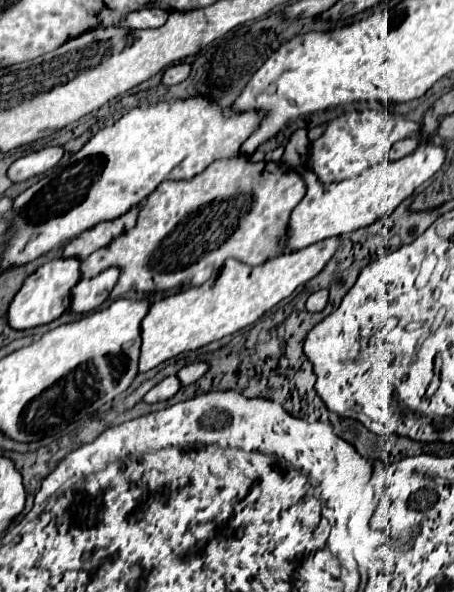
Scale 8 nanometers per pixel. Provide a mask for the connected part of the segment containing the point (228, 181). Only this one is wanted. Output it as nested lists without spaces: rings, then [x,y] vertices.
[[[245,153],[213,161],[205,171],[201,171],[193,179],[163,181],[147,197],[145,207],[141,207],[137,225],[115,237],[109,245],[97,249],[83,261],[83,277],[93,277],[103,269],[117,265],[121,269],[121,277],[117,281],[119,285],[111,293],[111,299],[117,299],[131,289],[155,293],[175,287],[201,285],[229,257],[235,257],[249,265],[261,265],[263,261],[283,253],[291,211],[305,197],[305,193],[307,187],[301,175],[285,171],[279,163],[263,163],[261,171],[257,173],[257,163],[253,163]]]

